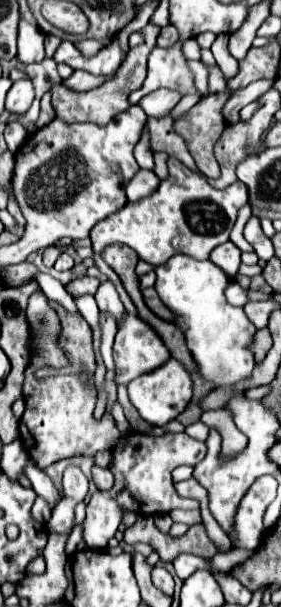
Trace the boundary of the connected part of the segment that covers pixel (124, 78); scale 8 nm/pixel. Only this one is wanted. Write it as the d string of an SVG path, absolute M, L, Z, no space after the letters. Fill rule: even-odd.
M148 23L146 27L140 29L140 33L144 37L144 43L128 51L128 55L126 55L124 63L120 65L120 69L116 71L116 75L110 81L106 81L104 85L100 85L96 89L90 89L90 91L84 91L84 93L70 91L70 89L66 89L60 83L50 89L50 93L52 93L52 107L54 107L58 119L62 119L66 123L90 121L90 123L106 125L106 123L110 123L110 119L114 119L118 113L122 113L122 111L126 111L130 107L130 103L128 103L130 91L136 91L144 83L144 77L146 77L146 59L148 59L150 51L156 47L156 37L160 33L160 27L154 25L154 23Z

